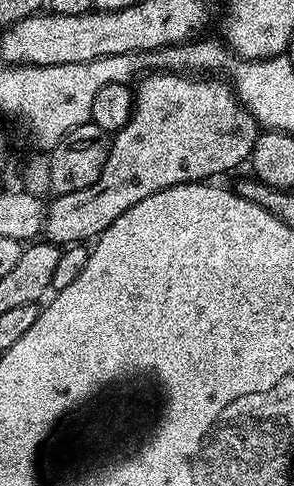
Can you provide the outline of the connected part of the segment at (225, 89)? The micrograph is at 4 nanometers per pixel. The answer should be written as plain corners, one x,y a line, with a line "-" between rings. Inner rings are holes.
151,71
138,82
139,89
137,85
133,93
135,107
131,110
131,117
125,127
114,134
107,162
99,178
81,191
58,194
55,202
47,205
46,240
53,245
66,247
74,241
98,239
110,225
121,219
121,215
125,215
125,211
129,211
129,207
142,205
146,197
154,197
163,189
187,187
192,183
215,179
218,173
227,173
250,158
253,143
261,132
259,122
239,103
239,98
226,80
206,81
203,77
206,76

